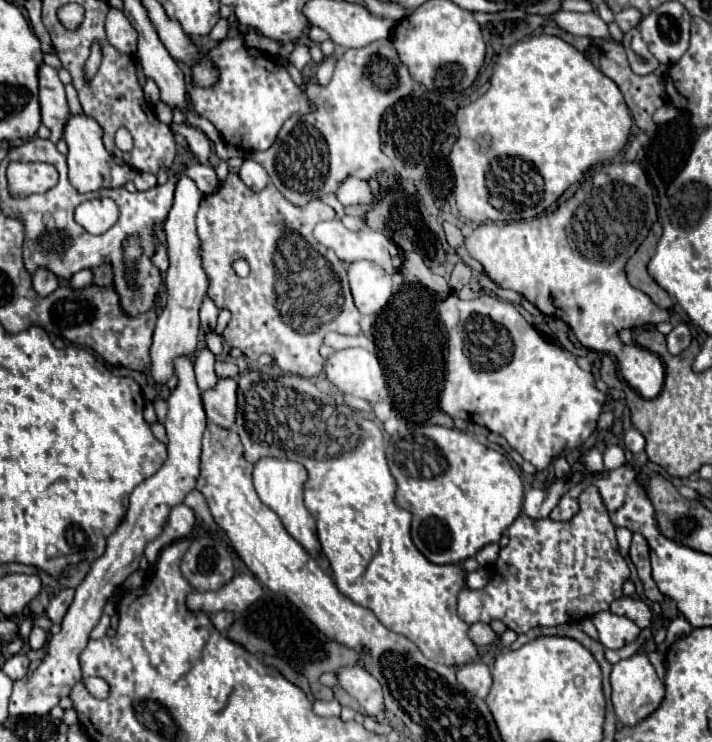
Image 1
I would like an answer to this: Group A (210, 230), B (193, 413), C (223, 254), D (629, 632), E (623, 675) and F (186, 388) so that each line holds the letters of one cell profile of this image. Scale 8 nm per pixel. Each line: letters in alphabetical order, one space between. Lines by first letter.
A C
B F
D
E

